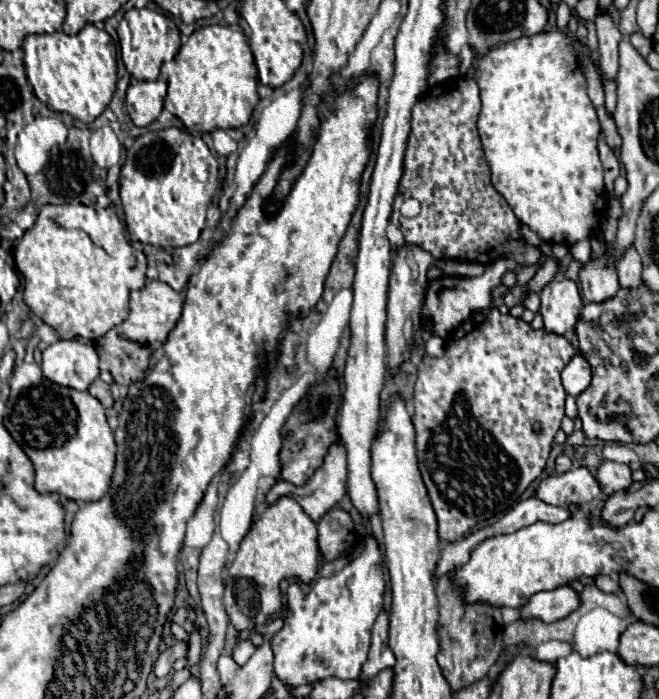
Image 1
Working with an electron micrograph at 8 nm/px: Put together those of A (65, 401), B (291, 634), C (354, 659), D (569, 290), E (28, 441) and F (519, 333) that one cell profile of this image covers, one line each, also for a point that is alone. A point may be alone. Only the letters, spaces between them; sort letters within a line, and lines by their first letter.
A E
B C
D
F

